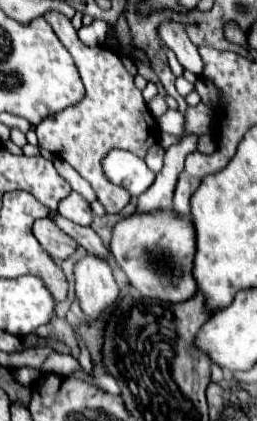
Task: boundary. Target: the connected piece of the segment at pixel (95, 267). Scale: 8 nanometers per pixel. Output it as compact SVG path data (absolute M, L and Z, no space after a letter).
M85 254L73 270L75 294L87 316L97 318L119 298L119 288L113 278L111 264L95 254Z

